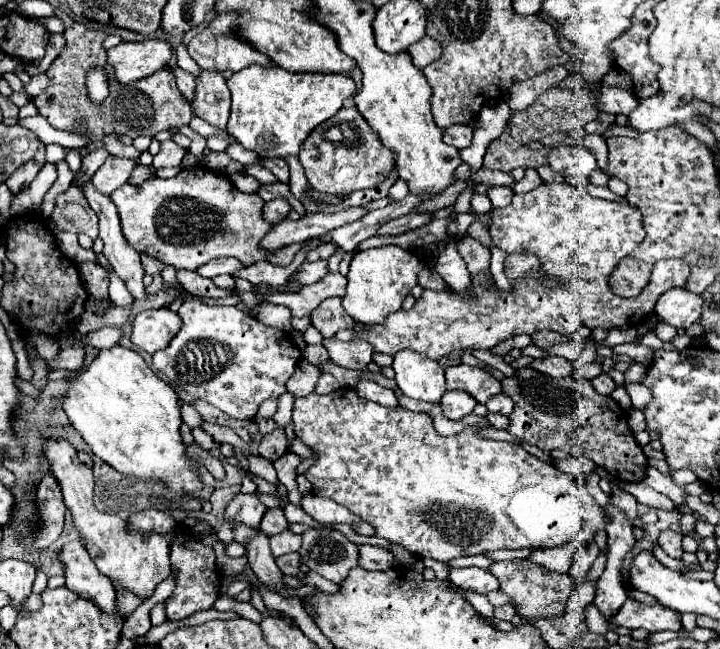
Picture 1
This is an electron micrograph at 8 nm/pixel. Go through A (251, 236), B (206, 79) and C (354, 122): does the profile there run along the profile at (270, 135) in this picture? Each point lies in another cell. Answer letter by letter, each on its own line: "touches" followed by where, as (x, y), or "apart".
A: apart
B: touches (230, 103)
C: touches (318, 125)

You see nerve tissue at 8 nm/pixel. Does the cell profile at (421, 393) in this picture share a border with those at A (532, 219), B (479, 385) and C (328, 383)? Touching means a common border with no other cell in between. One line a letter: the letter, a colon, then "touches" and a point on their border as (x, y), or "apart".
A: touches (416, 352)
B: touches (444, 379)
C: apart

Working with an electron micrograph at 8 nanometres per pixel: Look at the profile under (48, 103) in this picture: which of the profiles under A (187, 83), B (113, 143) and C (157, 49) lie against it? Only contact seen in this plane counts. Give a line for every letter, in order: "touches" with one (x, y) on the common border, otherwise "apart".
A: touches (177, 86)
B: touches (107, 134)
C: touches (131, 82)

